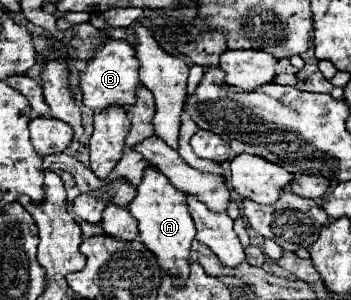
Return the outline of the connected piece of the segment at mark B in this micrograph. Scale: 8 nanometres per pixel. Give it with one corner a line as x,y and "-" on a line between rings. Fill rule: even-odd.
109,40
105,44
99,44
95,46
93,50
93,58
87,60
87,66
79,72
79,88
81,88
81,98
83,98
83,104
89,106
93,112
101,112
105,110
107,106
131,106
135,102
135,88
141,84
139,80
139,74
137,74
139,66
137,66
137,60
135,60
135,50
129,42
125,40

